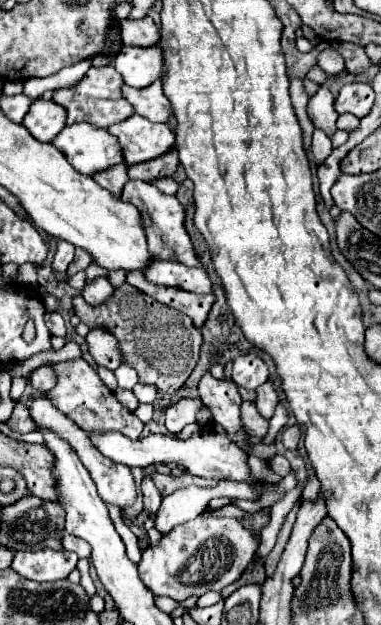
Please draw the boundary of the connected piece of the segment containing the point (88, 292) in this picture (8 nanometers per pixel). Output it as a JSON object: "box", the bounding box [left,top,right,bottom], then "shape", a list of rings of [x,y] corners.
{"box":[82,277,114,305],"shape":[[[96,277],[92,283],[88,283],[84,287],[82,297],[84,297],[86,303],[98,305],[98,303],[104,303],[112,293],[114,293],[114,287],[110,285],[108,277]]]}

